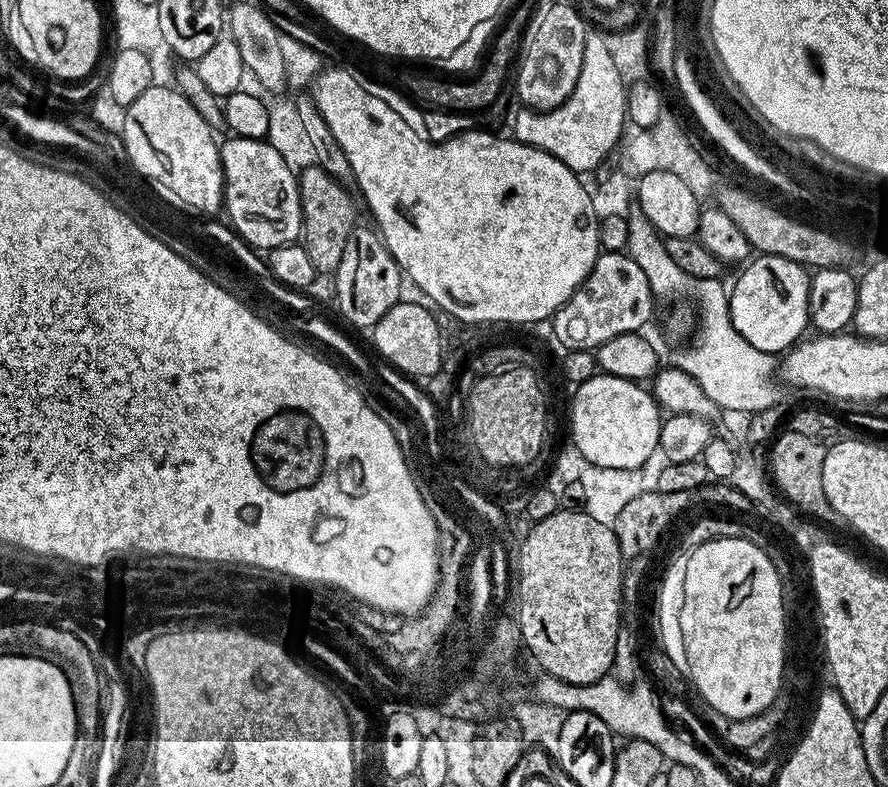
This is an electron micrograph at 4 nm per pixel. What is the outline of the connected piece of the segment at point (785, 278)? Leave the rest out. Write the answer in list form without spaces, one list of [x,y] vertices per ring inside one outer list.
[[[763,254],[755,258],[749,259],[739,269],[740,277],[737,278],[736,285],[731,285],[728,313],[734,330],[738,330],[738,334],[742,334],[742,338],[746,338],[750,346],[754,346],[754,350],[784,354],[807,333],[804,331],[809,331],[810,328],[810,272],[805,265],[790,258]]]

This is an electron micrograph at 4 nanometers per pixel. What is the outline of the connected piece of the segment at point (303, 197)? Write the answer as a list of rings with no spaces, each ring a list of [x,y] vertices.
[[[319,166],[303,169],[299,173],[298,183],[300,185],[300,205],[304,215],[302,246],[306,250],[306,254],[310,254],[310,262],[314,262],[314,270],[317,274],[335,273],[338,262],[342,262],[342,250],[346,250],[346,238],[350,238],[354,227],[352,215],[356,212],[356,204],[344,189],[347,187],[330,174],[326,174],[326,170],[322,170]]]

